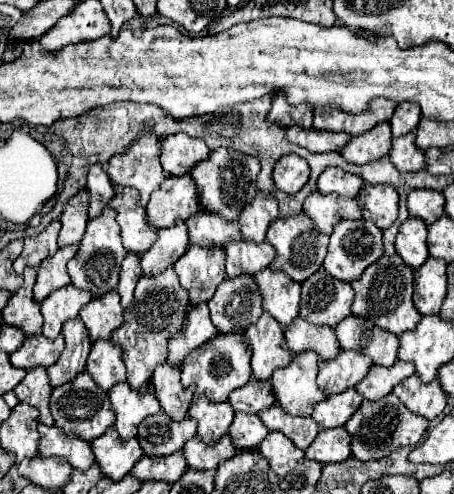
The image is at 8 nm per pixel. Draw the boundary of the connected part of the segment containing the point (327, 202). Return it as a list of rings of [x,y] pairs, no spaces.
[[[313,190],[303,204],[303,212],[315,220],[321,232],[331,234],[335,224],[349,218],[357,220],[361,218],[361,208],[355,198],[335,196],[335,194],[321,194],[319,190]]]

